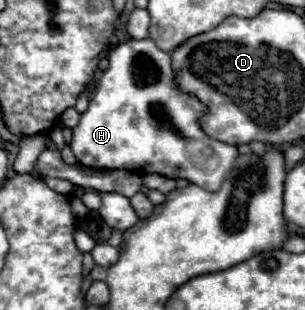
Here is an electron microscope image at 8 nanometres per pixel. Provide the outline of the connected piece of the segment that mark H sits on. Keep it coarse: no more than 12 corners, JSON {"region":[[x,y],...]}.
{"region":[[151,38],[109,52],[69,146],[81,166],[219,190],[205,136]]}

